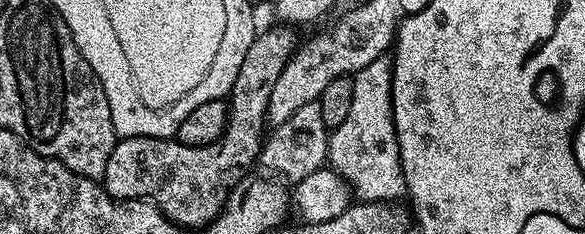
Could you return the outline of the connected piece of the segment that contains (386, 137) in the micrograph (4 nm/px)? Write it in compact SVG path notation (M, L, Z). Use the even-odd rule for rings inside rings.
M381 58L370 62L360 72L352 76L354 82L354 106L346 114L342 126L331 129L328 138L327 163L348 181L355 195L364 202L392 202L405 191L404 167L400 164L400 151L396 141L396 127L392 121L392 61Z

